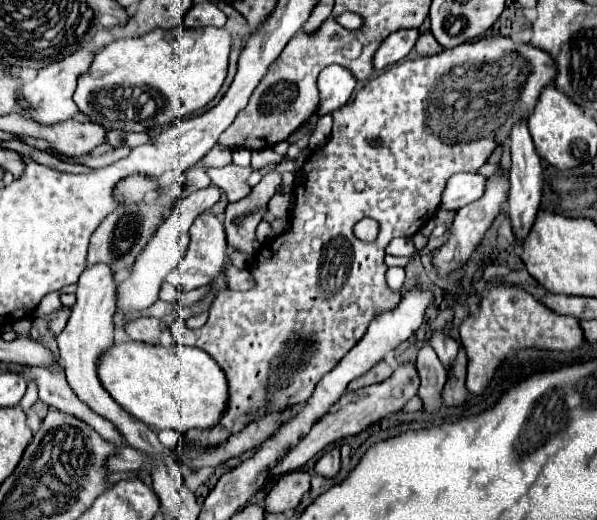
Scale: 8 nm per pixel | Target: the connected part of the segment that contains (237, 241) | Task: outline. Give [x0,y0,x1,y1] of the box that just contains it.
[226,171,282,257]

